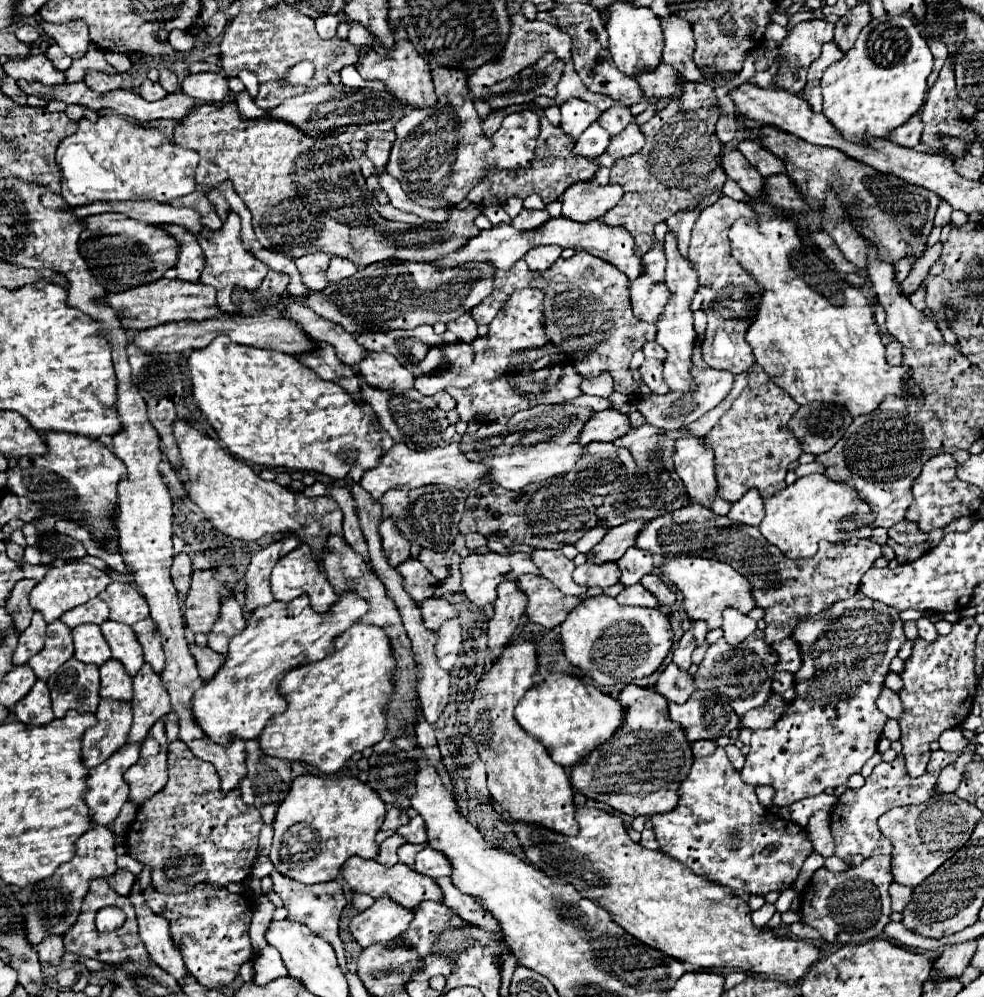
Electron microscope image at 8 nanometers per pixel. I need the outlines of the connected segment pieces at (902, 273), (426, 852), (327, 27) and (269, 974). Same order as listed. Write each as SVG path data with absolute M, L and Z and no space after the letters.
M905 255L903 259L899 259L899 261L895 263L895 279L897 279L899 283L909 275L909 271L911 271L911 267L913 267L913 263L915 263L915 261L917 261L915 257Z
M425 845L425 849L419 851L415 857L415 871L435 879L435 877L451 875L451 863L449 863L449 859L445 859L445 855L441 851Z
M323 15L323 17L315 19L317 33L319 33L319 37L323 37L323 39L331 39L331 37L335 37L337 25L339 25L339 19L337 19L335 15Z
M267 947L259 953L253 955L253 967L255 967L255 977L253 981L273 981L275 977L285 977L287 969L281 961L281 955L275 947Z

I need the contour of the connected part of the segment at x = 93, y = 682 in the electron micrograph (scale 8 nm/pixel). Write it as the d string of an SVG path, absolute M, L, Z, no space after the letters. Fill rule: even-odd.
M73 657L63 663L47 681L55 717L75 709L79 713L95 713L99 705L99 667L85 665Z

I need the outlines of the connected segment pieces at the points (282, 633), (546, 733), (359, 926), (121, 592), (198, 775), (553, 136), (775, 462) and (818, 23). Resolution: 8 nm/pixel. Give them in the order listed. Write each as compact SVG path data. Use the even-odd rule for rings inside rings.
M353 589L341 593L329 611L317 613L307 595L291 603L273 601L251 613L247 627L231 639L225 665L215 679L193 695L193 715L209 739L227 743L229 737L255 739L267 721L287 709L285 695L279 691L281 679L295 667L323 659L335 649L335 639L355 625L369 611L369 603Z
M549 675L545 681L533 685L519 705L515 707L515 719L549 751L551 759L563 767L573 767L585 755L589 755L599 743L605 743L617 727L623 723L625 709L621 703L597 687L587 687L573 675Z
M379 897L369 909L353 917L349 929L361 947L397 939L413 921L413 909L407 909L389 897Z
M111 581L109 587L99 595L111 609L111 619L133 625L145 617L149 617L147 601L139 595L139 591L131 583Z
M183 741L169 743L169 781L167 785L149 797L137 811L137 817L127 835L127 853L139 859L143 865L151 865L153 887L163 893L183 893L195 883L207 881L217 887L225 887L229 881L243 881L251 875L251 867L257 859L257 837L263 827L263 819L253 805L245 805L241 789L223 791L221 779L215 767L195 757Z
M543 119L541 133L537 139L537 149L535 149L535 159L533 159L531 167L517 169L517 171L501 171L501 187L505 187L507 199L513 195L519 199L525 199L531 193L537 193L543 199L543 203L551 203L551 201L559 199L569 185L591 179L595 175L595 171L599 169L599 165L593 159L575 159L575 155L571 155L573 143L575 141L567 139L559 131L559 127L553 127L551 123L547 123Z
M753 367L749 371L747 389L757 391L743 391L735 399L727 415L703 437L707 447L715 451L715 475L719 483L719 495L731 503L735 499L741 499L741 495L751 487L757 487L763 499L787 487L787 467L803 453L799 439L789 429L789 421L797 413L799 405L783 389L771 383L769 375L759 367Z
M811 19L797 23L779 47L787 67L779 67L777 85L791 93L801 93L805 87L805 75L815 57L819 57L821 45L833 39L833 23L825 19Z

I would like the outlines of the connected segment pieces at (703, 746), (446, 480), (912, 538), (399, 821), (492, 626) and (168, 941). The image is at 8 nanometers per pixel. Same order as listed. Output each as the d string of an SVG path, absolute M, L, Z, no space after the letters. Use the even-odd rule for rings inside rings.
M703 739L703 741L695 741L693 743L693 757L707 757L707 755L713 755L717 749L715 741L711 739Z
M451 441L443 447L413 451L403 443L395 443L379 461L377 467L367 469L361 477L361 487L373 495L373 499L381 499L389 489L415 489L429 483L441 483L451 485L457 489L465 489L469 485L479 485L487 479L487 465L469 461L465 453L461 451L461 445L457 441Z
M901 521L889 529L889 537L905 547L915 547L917 543L927 541L927 535L919 531L919 527L911 521Z
M387 807L387 817L381 829L397 831L401 825L407 825L407 823L409 823L409 817L403 811L399 811L399 807Z
M503 581L497 587L495 615L489 621L489 659L497 659L503 647L511 641L515 627L527 607L527 595L517 587L517 581Z
M137 881L133 885L133 889L131 889L129 899L131 899L131 903L135 907L135 913L137 913L139 939L145 943L153 963L163 967L177 981L183 979L183 975L185 975L183 957L179 955L179 947L173 943L167 919L163 919L161 915L155 915L147 907L147 903L145 903L145 899L141 895L141 887L139 887Z

